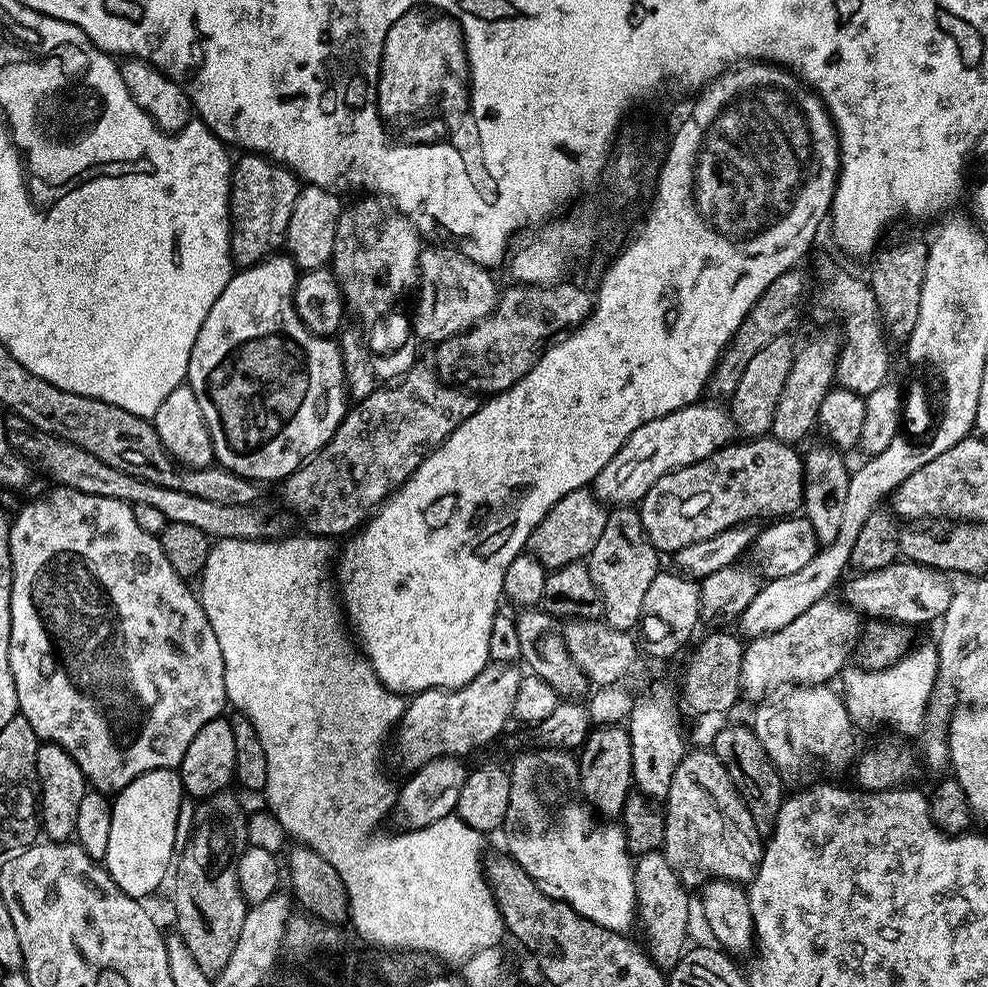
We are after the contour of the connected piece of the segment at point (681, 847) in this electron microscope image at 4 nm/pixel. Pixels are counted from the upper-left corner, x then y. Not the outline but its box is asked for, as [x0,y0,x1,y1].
[662,750,764,889]

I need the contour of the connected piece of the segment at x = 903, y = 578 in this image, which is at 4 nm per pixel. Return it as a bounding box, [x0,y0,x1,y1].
[843,560,954,626]

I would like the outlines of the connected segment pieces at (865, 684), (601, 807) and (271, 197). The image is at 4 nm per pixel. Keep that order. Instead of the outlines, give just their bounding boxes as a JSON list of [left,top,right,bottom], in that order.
[[842,643,940,737],[578,724,634,817],[228,154,302,269]]

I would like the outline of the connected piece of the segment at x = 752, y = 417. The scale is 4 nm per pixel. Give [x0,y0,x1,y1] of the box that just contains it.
[730,335,797,438]

